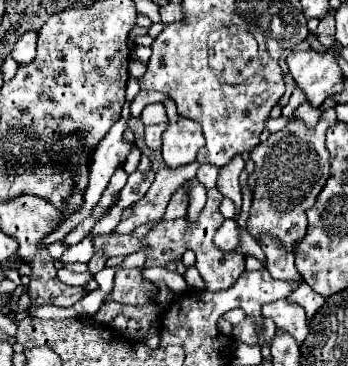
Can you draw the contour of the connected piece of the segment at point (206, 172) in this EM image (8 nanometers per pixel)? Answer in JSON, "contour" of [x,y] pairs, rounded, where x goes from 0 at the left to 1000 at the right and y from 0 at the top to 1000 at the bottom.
{"contour":[[[578,448],[578,459],[566,464],[566,492],[601,519],[601,514],[618,508],[624,475],[629,475],[629,459],[624,454],[589,454],[589,448]]]}

